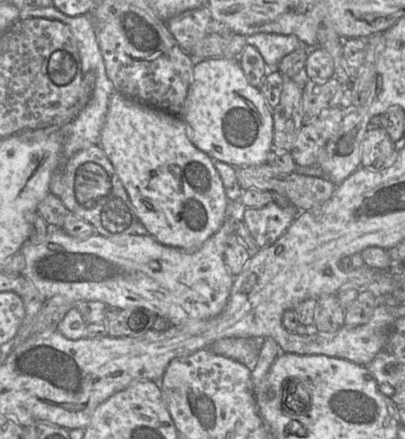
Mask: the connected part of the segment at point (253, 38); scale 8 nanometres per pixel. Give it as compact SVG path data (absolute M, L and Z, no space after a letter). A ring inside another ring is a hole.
M256 33L247 37L247 43L255 46L268 69L276 69L283 57L301 48L303 43L294 35Z

